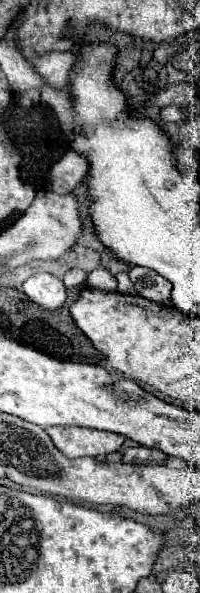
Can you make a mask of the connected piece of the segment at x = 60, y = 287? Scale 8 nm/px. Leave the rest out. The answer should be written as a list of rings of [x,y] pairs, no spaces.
[[[48,272],[32,274],[24,282],[24,292],[28,294],[28,298],[32,302],[36,302],[38,306],[42,306],[46,310],[56,310],[66,300],[64,282],[52,274],[48,274]]]

